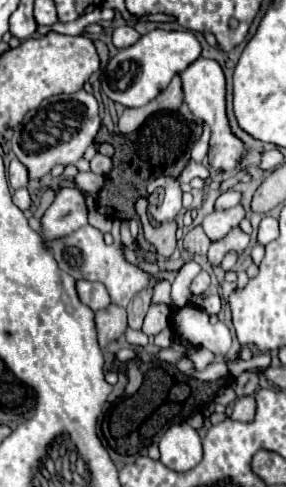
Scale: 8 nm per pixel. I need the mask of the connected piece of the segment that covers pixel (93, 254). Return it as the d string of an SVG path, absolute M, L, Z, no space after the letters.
M91 224L81 226L79 230L75 230L69 236L63 238L55 238L55 242L51 242L51 252L55 262L59 264L59 268L67 274L71 274L75 280L99 280L107 286L111 302L117 306L127 306L131 300L131 294L141 292L147 286L149 274L139 270L137 266L129 264L123 258L123 246L119 242L119 236L115 234L115 242L111 246L107 246L103 242L103 234L93 228Z

